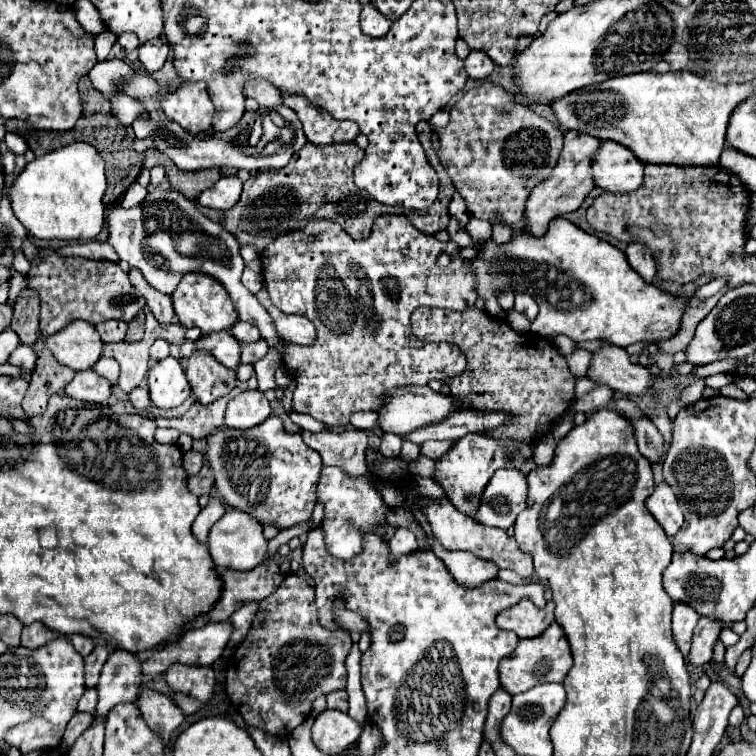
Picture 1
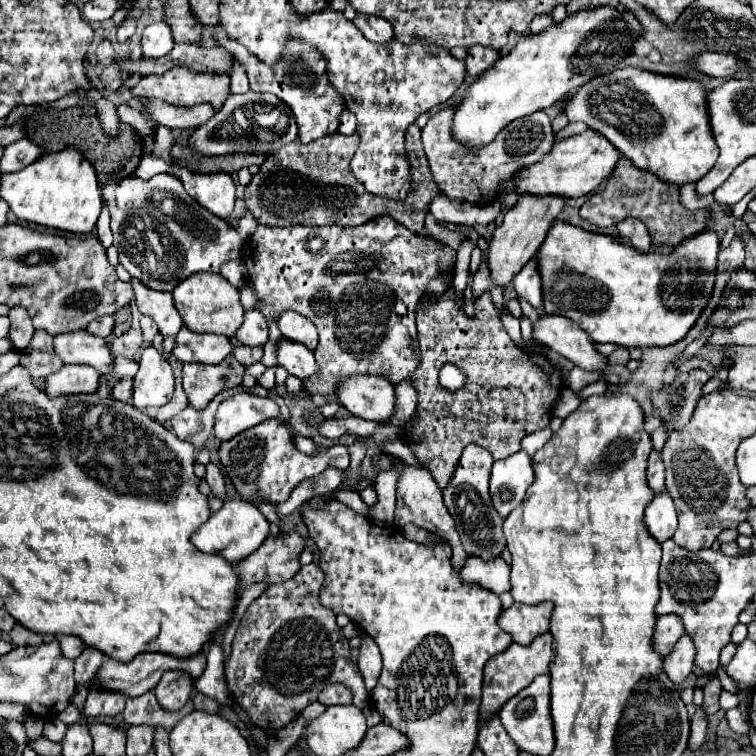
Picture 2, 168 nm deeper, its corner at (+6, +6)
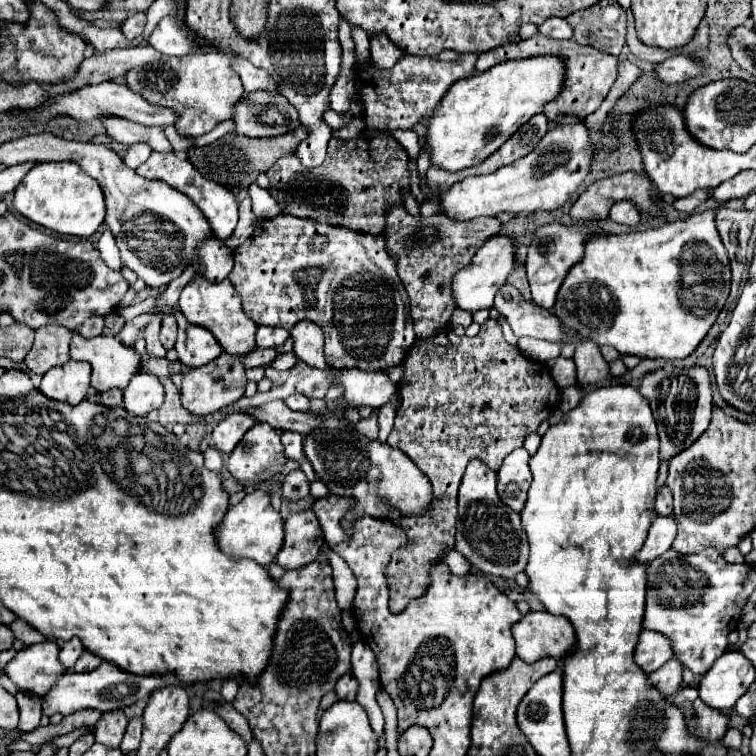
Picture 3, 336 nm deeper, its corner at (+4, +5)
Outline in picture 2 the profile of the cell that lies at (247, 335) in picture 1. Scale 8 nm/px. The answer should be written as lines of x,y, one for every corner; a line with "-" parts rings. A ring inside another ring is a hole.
260,310
246,312
244,322
234,338
236,342
242,342
246,346
264,346
268,340
268,324
266,318
262,318
262,312

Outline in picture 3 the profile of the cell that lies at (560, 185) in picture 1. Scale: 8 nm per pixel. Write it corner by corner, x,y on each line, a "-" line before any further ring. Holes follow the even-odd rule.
492,237
490,241
486,241
470,259
470,263
454,273
452,299
456,309
464,309
468,313
490,309
496,291
506,283
506,277
512,271
512,253
516,253
516,245
510,237

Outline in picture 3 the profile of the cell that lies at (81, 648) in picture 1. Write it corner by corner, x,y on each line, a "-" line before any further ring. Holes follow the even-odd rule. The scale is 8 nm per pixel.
74,637
74,639
66,641
66,643
62,643
62,649
60,649
60,663
64,665
66,671
72,671
76,659
78,659
82,653
84,653
84,647
82,647
82,643

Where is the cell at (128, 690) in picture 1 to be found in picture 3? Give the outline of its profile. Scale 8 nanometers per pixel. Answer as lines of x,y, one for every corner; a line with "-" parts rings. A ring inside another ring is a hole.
112,711
104,713
102,719
98,721
94,733
96,733
96,743
102,743
106,747
120,747
120,741
124,737
124,729
128,725
128,719
122,711

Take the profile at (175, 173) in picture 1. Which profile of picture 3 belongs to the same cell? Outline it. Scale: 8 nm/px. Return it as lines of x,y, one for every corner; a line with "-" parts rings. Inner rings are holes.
304,125
296,127
292,133
284,133
280,137
268,137
268,139
258,139
258,137
240,137
236,133
228,133
226,137
206,145
206,147
192,147
188,151
190,163
210,181
216,181
228,189
246,189
250,187
260,173
266,173
274,161
278,161
282,155
294,153
296,147
308,137
308,129

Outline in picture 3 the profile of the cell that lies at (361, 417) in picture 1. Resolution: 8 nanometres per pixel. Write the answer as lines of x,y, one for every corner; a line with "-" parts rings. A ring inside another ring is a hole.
298,393
286,397
286,399
284,399
284,405
286,405
288,409
292,409
292,411
302,411
302,413
310,411
310,401
308,401
308,397
298,395

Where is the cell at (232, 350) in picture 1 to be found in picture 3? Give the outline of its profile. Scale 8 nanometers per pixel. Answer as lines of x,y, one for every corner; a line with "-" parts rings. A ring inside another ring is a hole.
176,305
162,307
162,311
172,313
178,321
178,341
176,341
174,349
178,353
178,359
186,367
206,365
208,361
216,359
222,353
222,349
220,349
218,341
212,337
212,333
208,333
208,329
204,329
200,325
188,323

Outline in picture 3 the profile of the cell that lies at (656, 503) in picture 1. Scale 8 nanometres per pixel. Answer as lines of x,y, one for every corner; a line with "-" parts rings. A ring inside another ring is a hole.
656,517
656,521
652,523
650,531
648,531
648,539
644,543
644,547
636,553
636,563
646,565
652,563
656,557
660,557
660,553
666,553
672,545
676,537
676,521
674,517

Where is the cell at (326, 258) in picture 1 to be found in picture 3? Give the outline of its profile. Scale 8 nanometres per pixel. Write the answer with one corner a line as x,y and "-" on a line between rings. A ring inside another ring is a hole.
278,215
272,219
262,219
256,223
254,233
240,245
234,249
234,269
228,275
228,279
232,281
232,285
236,287
236,291
242,297
242,307
246,311
246,315
250,319
254,319
258,325
270,325
270,327
284,327
286,331
290,331
298,321
314,321
324,329
326,335
326,345
324,345
324,355
330,367
336,369
364,369
364,371
386,371
392,365
398,365
404,355
410,351
416,335
412,329
412,319
408,317
408,295
404,291
404,285
400,283
398,271
396,271
396,263
394,259
388,255
386,251
386,243
384,243
384,235
372,237
368,233
358,233
352,229
344,229
344,227
336,227
336,225
328,225
328,223
318,223
318,221
308,221
308,219
296,219
296,217
288,217
288,215

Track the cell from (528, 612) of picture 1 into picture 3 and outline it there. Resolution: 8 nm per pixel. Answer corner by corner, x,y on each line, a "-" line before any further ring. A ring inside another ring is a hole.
532,611
512,627
516,655
526,663
536,663
542,657
562,661
576,647
574,627
566,617
556,617
546,611

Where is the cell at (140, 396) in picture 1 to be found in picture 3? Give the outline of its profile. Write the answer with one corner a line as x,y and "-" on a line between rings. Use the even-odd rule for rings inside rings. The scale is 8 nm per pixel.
120,389
104,391
104,393
100,393
98,403
100,405
106,405
106,407
118,407
118,405
122,405
122,391

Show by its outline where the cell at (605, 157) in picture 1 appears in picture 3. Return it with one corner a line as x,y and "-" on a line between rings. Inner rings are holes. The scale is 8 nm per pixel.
582,123
576,125
556,125
552,127
544,139
532,149
526,157
500,167
498,171
482,177
466,177
454,185
450,185
446,191
440,187
434,187
426,179
428,160
430,153
425,147
421,147
418,155
418,173
420,173
420,193
424,201
430,201
432,197
438,199
440,215
452,217
454,221
470,221
474,217
482,215
498,215
498,213
516,213
516,215
528,215
532,211
554,211
560,209
570,195
582,185
582,181
588,175
590,163
592,163
592,149
588,131

